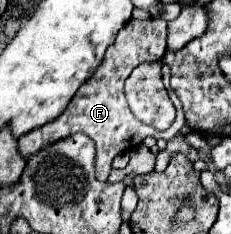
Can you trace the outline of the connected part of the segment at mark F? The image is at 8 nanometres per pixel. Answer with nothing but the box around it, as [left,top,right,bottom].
[18,18,184,182]

